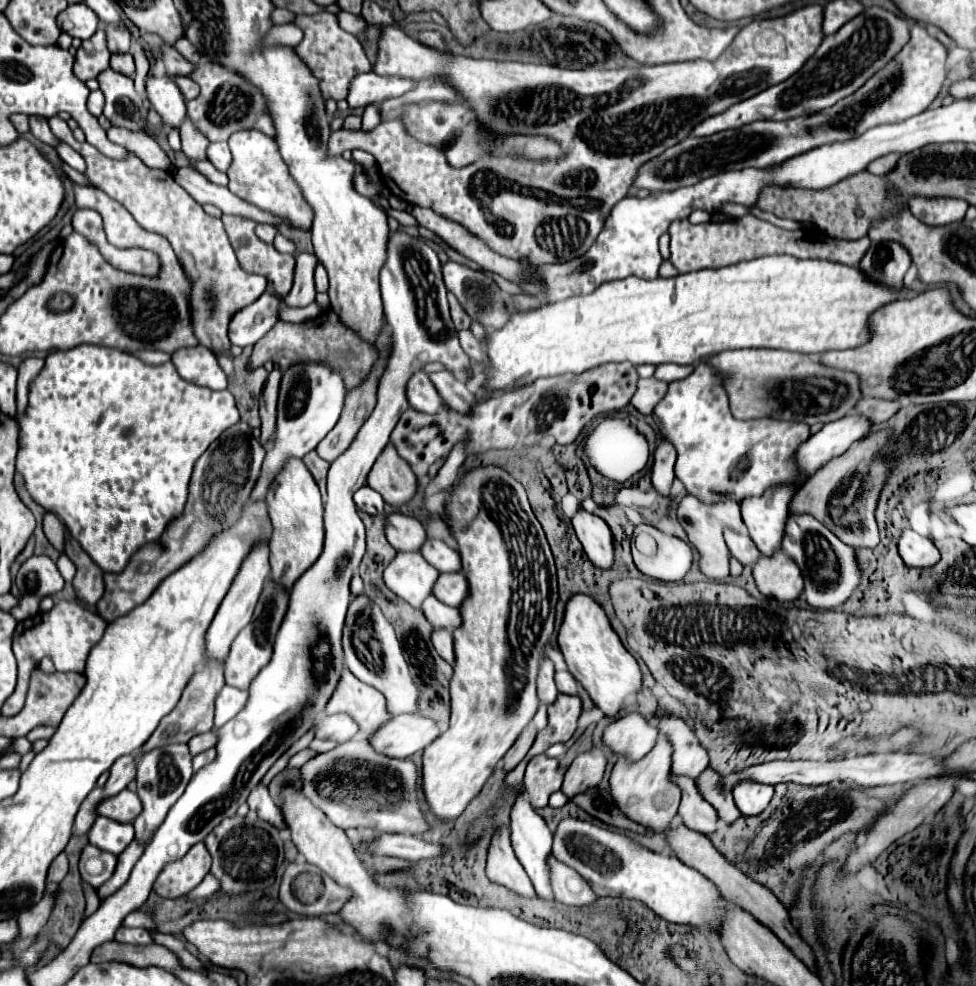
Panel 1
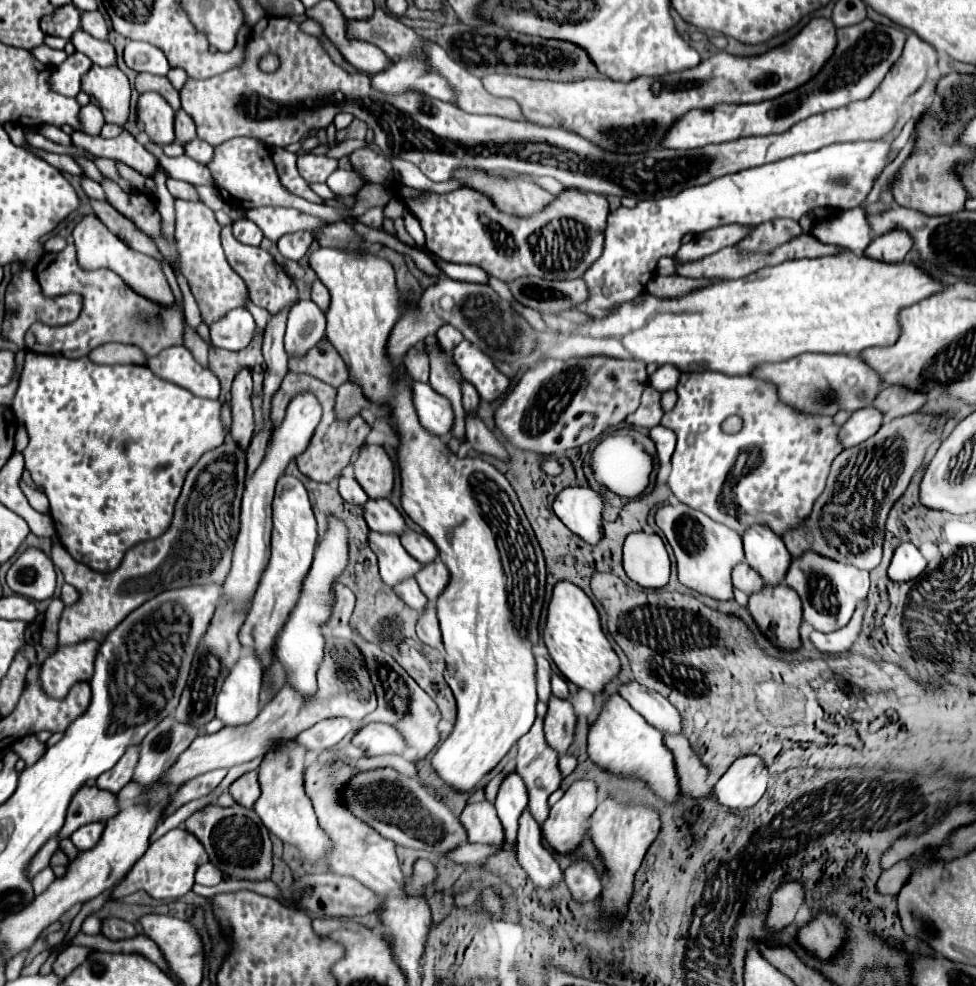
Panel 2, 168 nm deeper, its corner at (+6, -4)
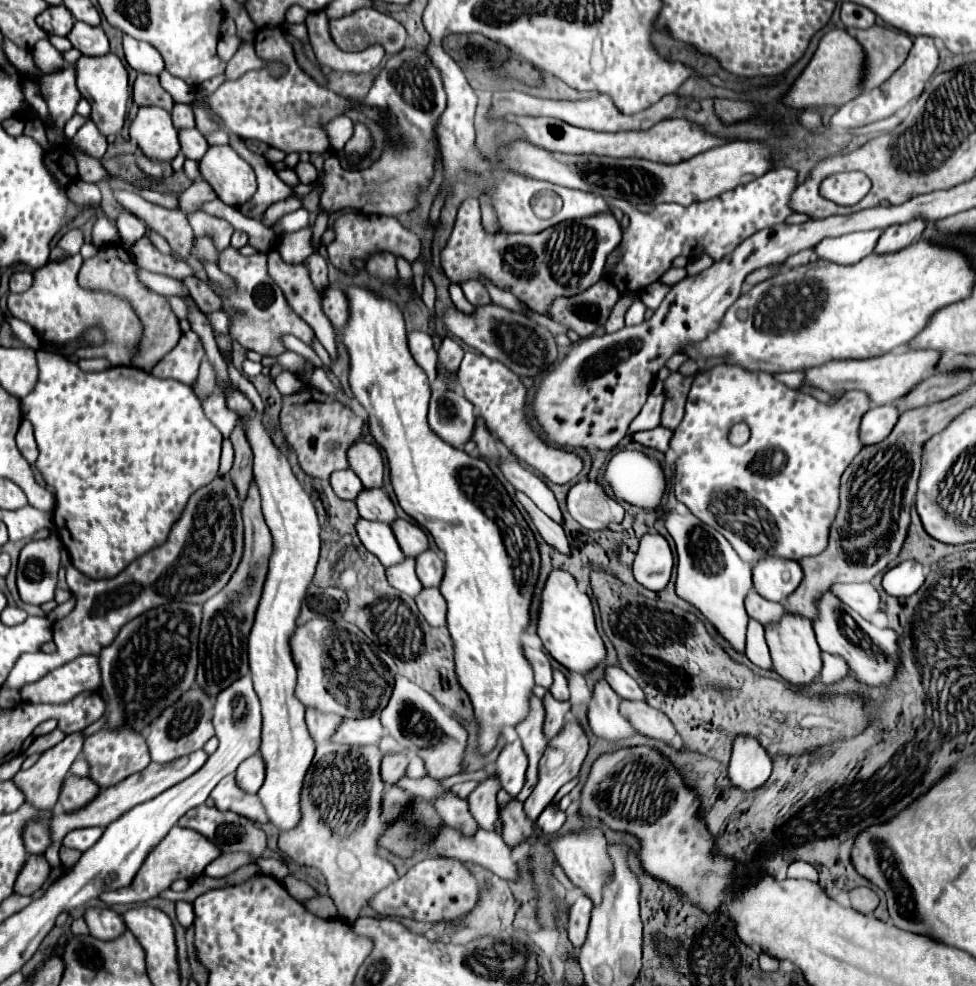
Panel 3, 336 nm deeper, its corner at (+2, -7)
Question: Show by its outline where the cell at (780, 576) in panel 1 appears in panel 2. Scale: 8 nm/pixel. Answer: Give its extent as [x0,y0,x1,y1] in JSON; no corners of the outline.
[749,585,801,651]

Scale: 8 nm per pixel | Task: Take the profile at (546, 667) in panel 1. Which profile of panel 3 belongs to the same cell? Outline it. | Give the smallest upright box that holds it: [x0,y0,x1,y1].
[525,646,553,688]

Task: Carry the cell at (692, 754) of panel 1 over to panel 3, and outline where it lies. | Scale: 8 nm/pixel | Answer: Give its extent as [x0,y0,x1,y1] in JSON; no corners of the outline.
[605,666,645,702]

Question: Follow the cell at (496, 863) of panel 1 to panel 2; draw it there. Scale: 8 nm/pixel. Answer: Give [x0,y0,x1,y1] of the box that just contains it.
[459,801,505,843]

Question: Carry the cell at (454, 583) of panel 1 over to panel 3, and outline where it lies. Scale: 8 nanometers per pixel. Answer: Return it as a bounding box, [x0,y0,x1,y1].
[417,550,443,588]

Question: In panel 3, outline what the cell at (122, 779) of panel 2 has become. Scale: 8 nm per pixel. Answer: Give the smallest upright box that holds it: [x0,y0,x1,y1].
[83,728,151,788]

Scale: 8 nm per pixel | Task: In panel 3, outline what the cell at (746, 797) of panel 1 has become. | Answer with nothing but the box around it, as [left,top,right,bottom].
[729,736,773,792]

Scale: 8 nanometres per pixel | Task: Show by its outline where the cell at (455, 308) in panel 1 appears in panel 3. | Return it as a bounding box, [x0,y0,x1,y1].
[439,336,463,370]

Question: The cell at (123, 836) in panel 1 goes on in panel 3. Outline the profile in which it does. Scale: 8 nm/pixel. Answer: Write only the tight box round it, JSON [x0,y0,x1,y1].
[63,828,103,852]

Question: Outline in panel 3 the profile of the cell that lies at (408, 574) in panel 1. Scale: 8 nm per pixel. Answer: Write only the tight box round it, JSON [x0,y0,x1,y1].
[357,518,405,568]

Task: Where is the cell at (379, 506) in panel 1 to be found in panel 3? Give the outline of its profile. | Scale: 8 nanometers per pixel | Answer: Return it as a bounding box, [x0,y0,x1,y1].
[331,470,363,500]

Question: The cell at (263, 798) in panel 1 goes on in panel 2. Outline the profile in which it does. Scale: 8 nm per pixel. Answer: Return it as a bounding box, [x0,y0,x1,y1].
[229,771,261,807]

